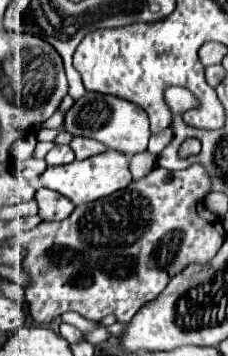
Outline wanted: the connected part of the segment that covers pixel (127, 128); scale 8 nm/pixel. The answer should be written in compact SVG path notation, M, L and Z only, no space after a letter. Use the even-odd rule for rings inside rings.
M87 93L81 99L77 99L73 107L65 113L63 129L71 135L93 137L101 141L105 147L111 147L125 155L135 155L135 153L145 151L147 141L151 137L149 119L141 107L137 107L131 101L119 99L113 95L103 95L103 93Z

